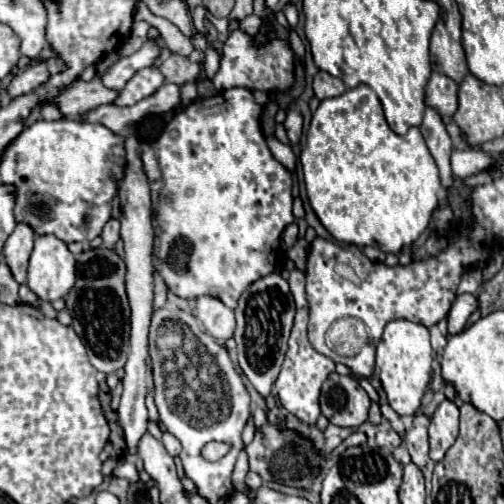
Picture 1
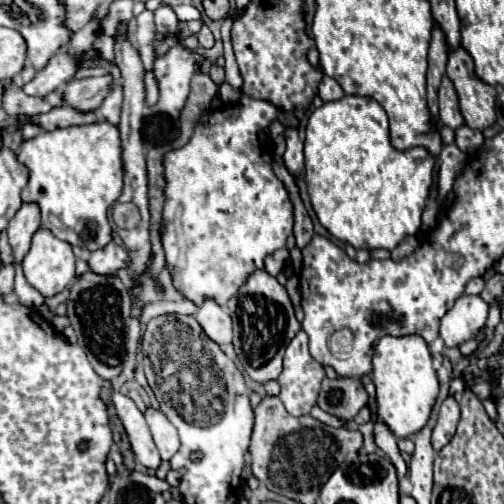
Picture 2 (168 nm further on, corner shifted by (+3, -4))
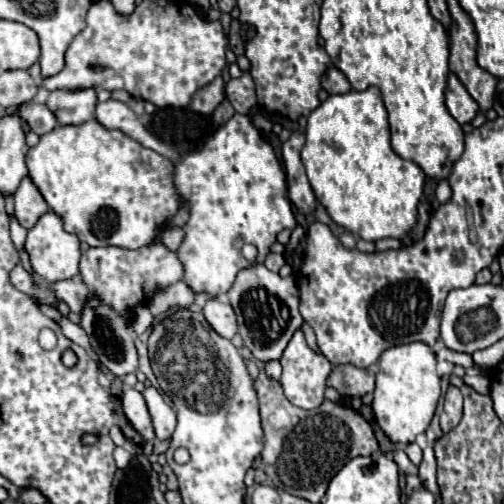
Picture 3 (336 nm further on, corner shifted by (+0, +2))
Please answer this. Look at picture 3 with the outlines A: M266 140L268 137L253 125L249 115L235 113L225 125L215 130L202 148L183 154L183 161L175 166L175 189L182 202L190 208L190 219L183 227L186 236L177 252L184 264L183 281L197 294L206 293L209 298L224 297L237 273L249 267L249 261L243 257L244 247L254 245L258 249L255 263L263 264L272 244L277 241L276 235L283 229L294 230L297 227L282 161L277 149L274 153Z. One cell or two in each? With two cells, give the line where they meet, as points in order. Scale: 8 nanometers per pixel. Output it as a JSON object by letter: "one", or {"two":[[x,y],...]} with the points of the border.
{"A":"one"}

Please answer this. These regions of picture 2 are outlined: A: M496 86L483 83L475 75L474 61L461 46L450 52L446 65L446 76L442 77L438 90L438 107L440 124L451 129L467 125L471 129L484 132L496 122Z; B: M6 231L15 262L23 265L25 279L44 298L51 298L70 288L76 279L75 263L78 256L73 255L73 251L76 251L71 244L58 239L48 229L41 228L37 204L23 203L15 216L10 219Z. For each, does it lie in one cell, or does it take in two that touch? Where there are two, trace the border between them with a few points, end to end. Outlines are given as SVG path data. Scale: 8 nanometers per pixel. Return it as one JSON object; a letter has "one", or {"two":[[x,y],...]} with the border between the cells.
{"A":{"two":[[446,75],[456,92],[459,112],[464,122]]},"B":{"two":[[40,228],[32,235],[22,263]]}}

